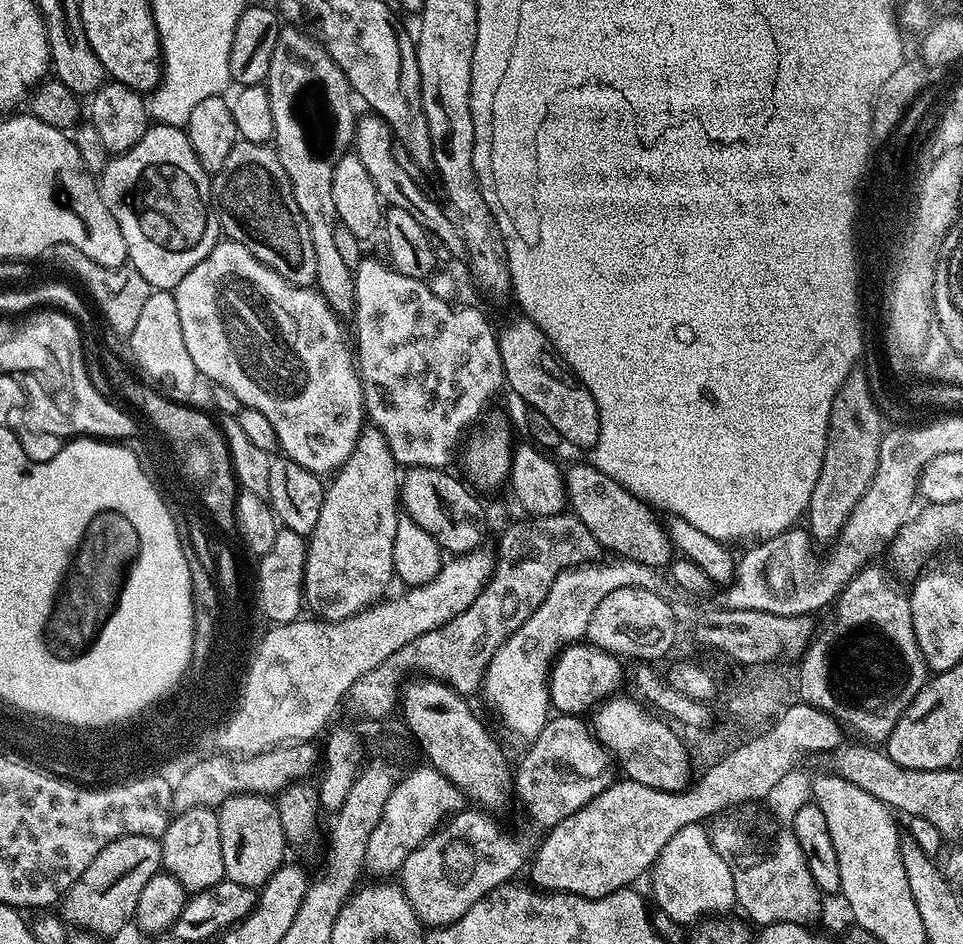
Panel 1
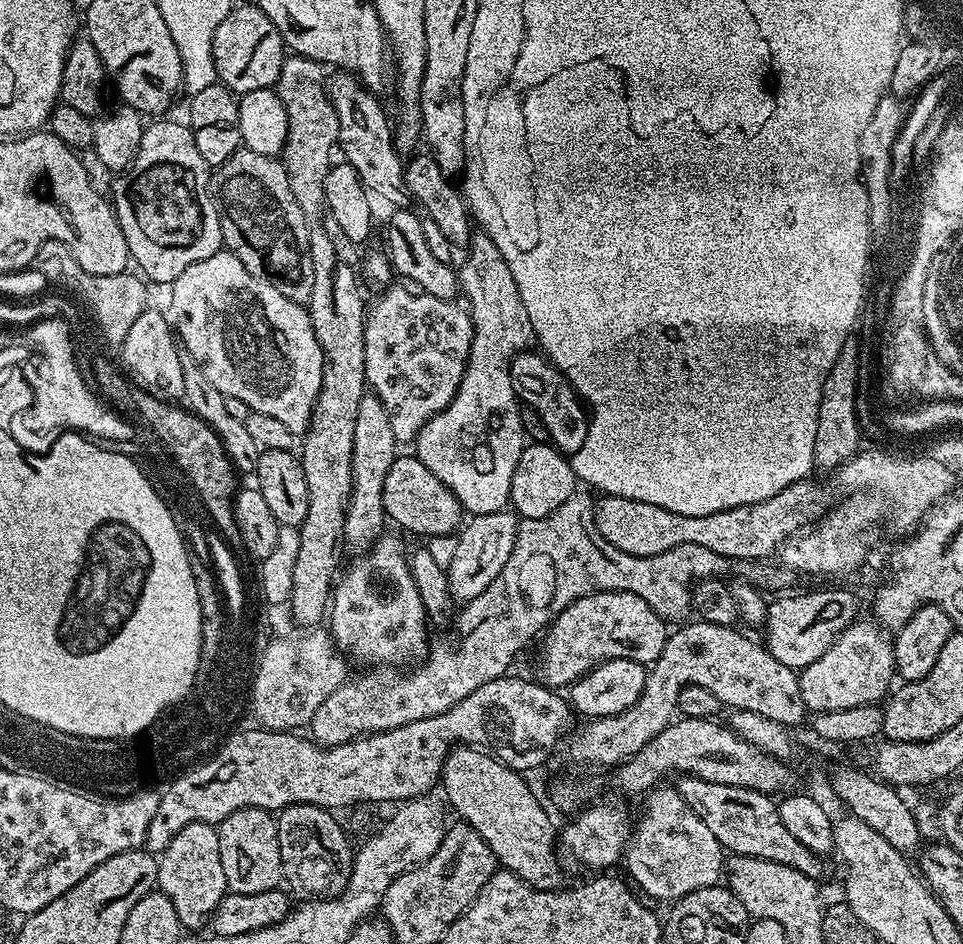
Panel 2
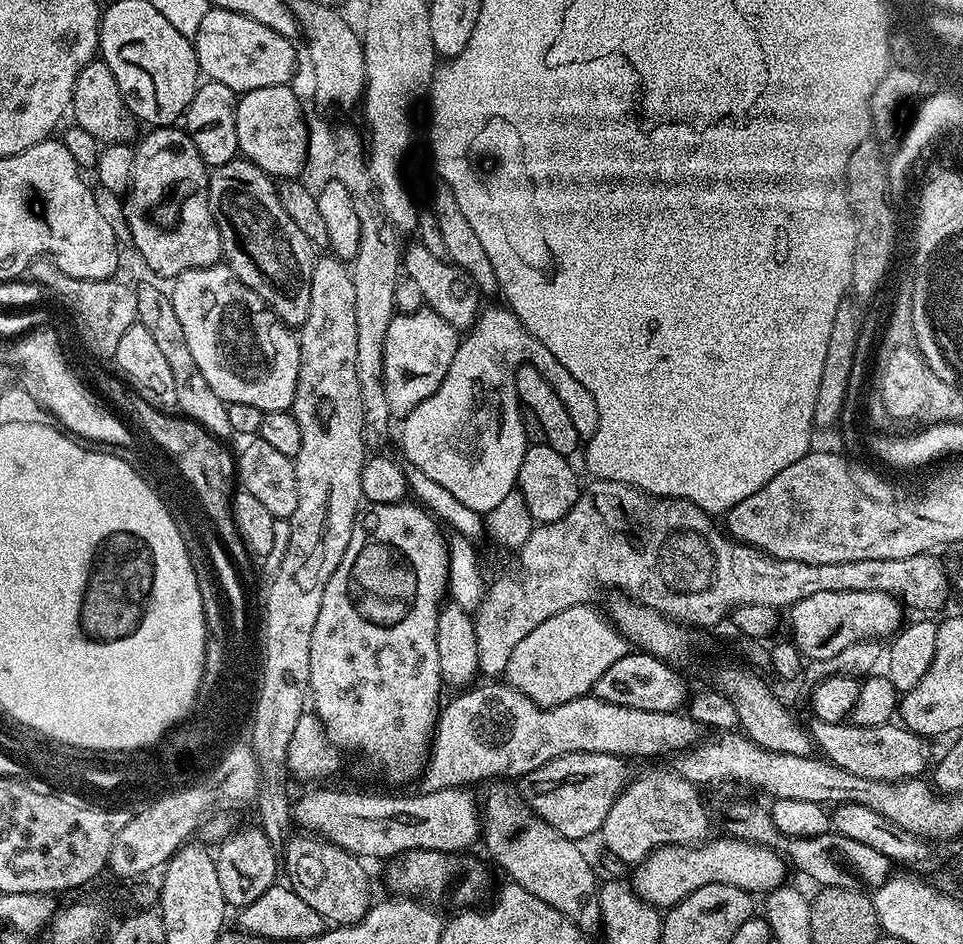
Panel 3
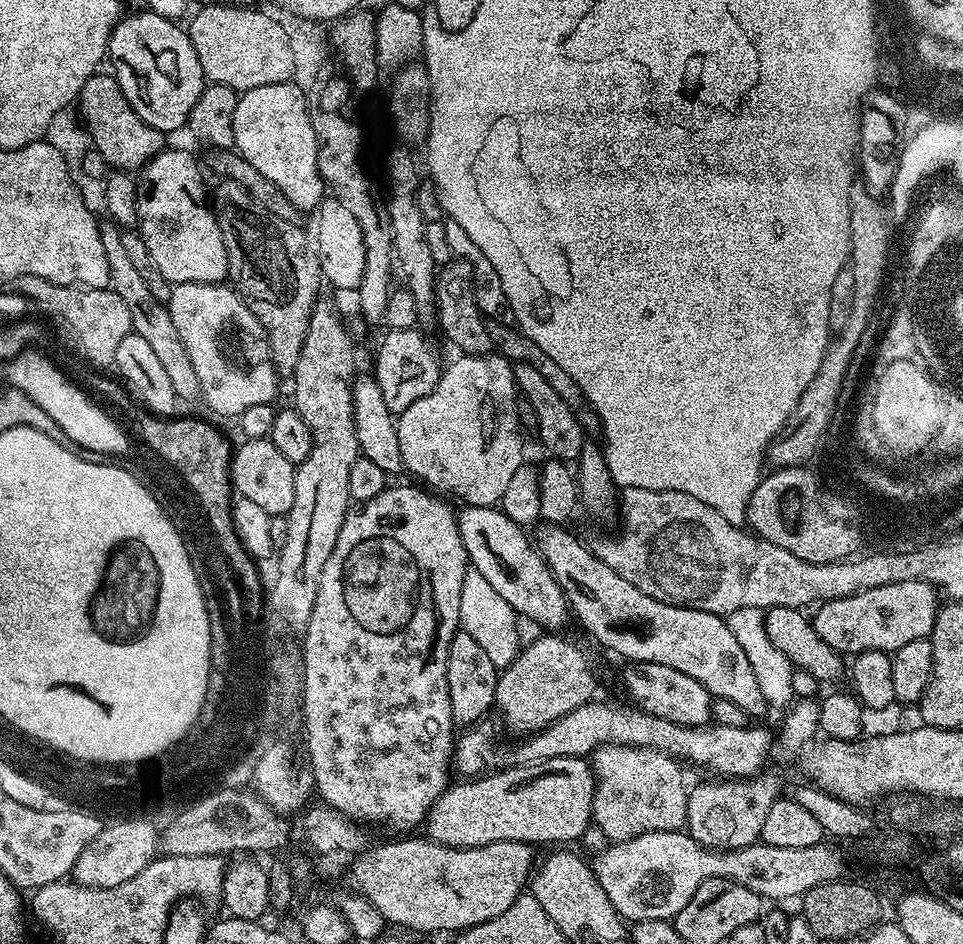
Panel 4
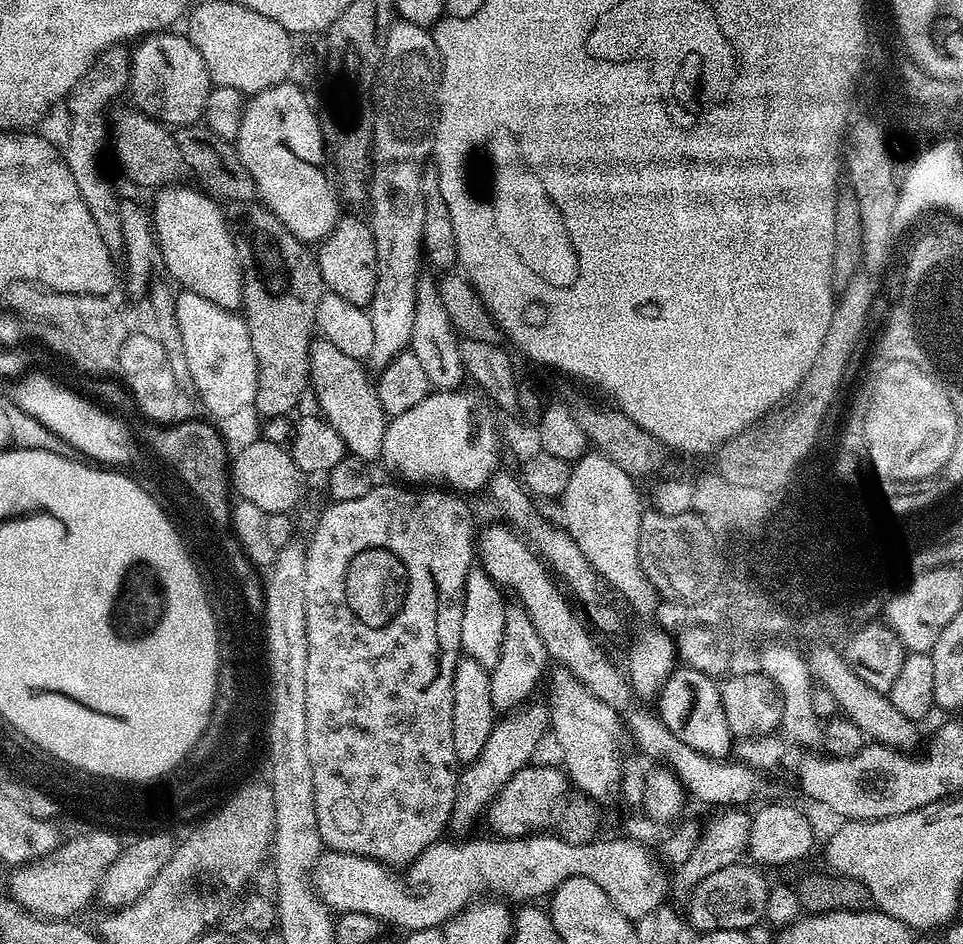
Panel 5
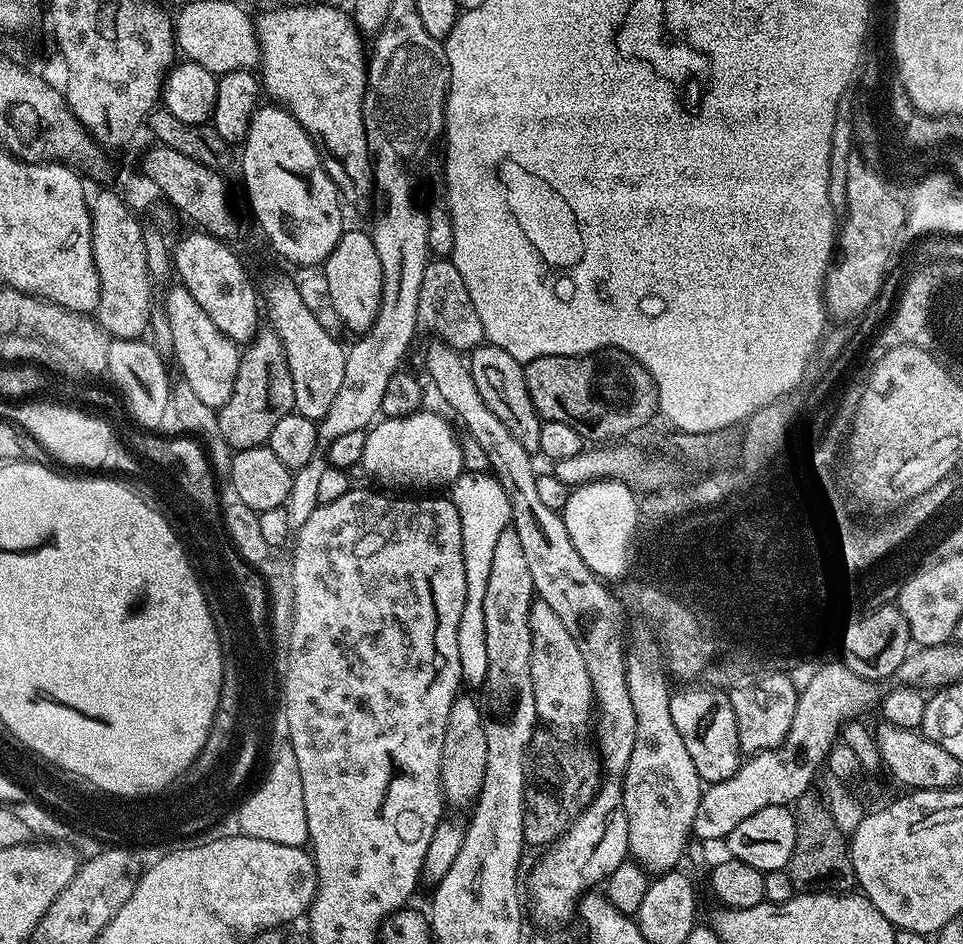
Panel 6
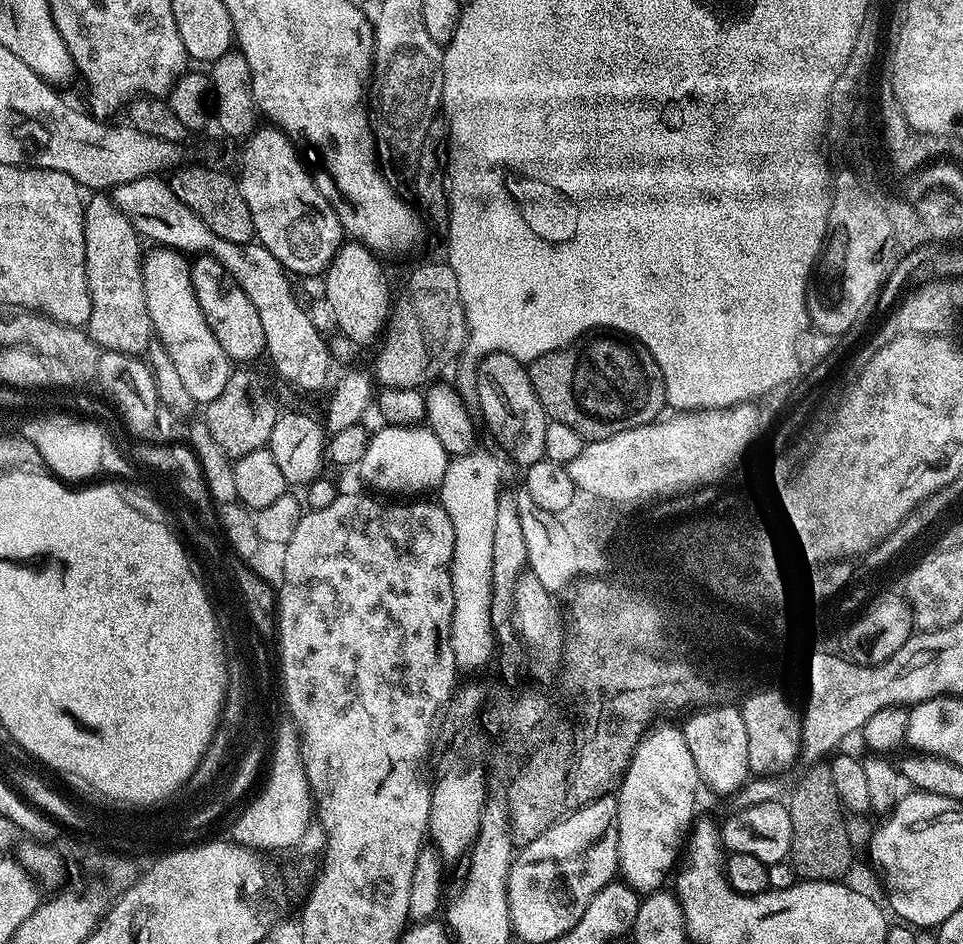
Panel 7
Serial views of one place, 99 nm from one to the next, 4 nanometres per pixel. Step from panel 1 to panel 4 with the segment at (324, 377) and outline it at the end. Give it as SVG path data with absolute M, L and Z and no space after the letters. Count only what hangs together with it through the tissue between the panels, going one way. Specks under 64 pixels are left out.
M227 283L174 284L166 303L174 326L178 326L178 338L182 338L182 346L186 346L198 373L202 400L220 416L239 418L250 406L275 401L278 373L262 322L249 310L239 291L228 287Z

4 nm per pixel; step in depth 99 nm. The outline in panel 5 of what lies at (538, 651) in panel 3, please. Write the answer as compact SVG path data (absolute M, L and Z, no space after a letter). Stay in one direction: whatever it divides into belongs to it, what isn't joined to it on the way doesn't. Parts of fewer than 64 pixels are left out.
M525 702L512 709L511 712L501 715L497 719L496 724L490 730L490 738L486 738L486 746L482 746L482 754L478 754L478 758L467 761L468 768L459 773L456 778L456 793L454 794L454 806L452 807L452 816L448 819L448 828L451 831L464 832L460 834L468 834L472 827L476 824L476 819L483 817L489 804L496 799L496 796L506 786L506 782L510 782L510 778L514 774L518 774L518 770L528 767L533 763L536 747L540 744L540 739L550 732L550 721L548 719L547 703L532 704L533 702Z

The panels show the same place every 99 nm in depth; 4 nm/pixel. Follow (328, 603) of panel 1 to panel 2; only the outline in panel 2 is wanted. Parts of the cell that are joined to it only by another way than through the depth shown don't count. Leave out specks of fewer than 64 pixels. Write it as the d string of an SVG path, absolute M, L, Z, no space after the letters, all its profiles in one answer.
M365 391L362 402L358 402L358 418L354 422L354 454L352 455L352 493L348 499L348 512L344 516L344 539L349 545L367 549L376 543L385 531L386 515L382 502L382 490L386 486L386 474L390 474L390 466L398 455L398 442L394 438L394 430L390 427L390 414L386 414L386 406L376 397L376 393Z

